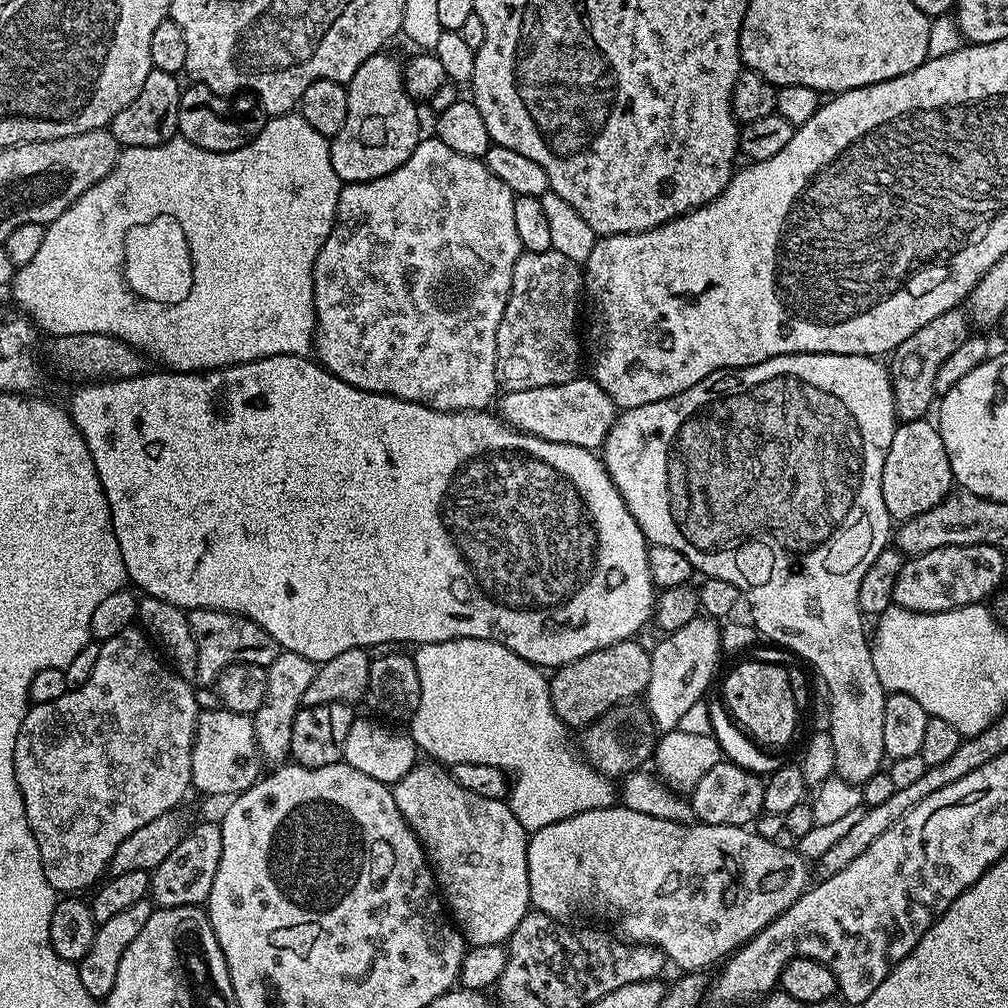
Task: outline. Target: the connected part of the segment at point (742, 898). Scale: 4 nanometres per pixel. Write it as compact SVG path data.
M613 806L602 810L586 810L582 814L574 814L562 822L554 822L550 826L542 826L528 838L526 854L526 870L530 882L529 905L535 911L546 914L561 922L572 922L575 916L585 916L588 920L605 920L617 928L619 939L634 944L647 944L659 948L669 961L680 967L681 973L708 970L711 964L719 965L721 961L732 955L737 948L753 940L770 922L777 920L803 892L808 891L810 864L799 856L799 851L779 849L774 840L760 837L756 831L749 830L739 824L702 824L699 822L676 823L664 821L662 818L640 814L623 806Z

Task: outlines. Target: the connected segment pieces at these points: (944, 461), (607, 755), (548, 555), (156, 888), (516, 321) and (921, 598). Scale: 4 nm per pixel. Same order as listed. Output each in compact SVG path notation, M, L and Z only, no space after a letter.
M931 419L905 420L897 427L894 438L890 442L890 450L886 454L886 462L882 466L882 502L886 502L886 510L893 521L903 522L918 514L926 514L934 506L944 501L944 497L953 491L954 481L950 470L950 458L946 454L946 446L942 446L940 429Z
M621 706L612 708L606 715L583 729L581 740L578 740L582 755L597 772L609 778L624 778L641 767L644 759L654 752L654 729L648 713L643 707Z
M271 356L249 364L216 368L213 372L156 371L160 372L148 370L143 376L135 376L135 378L85 383L73 394L72 404L70 403L72 420L78 426L80 433L84 435L84 441L90 450L90 458L94 458L94 466L98 470L98 478L102 482L102 490L106 494L106 502L110 506L114 534L118 538L118 546L122 550L122 562L127 579L131 583L133 580L137 584L135 587L144 596L162 599L183 610L213 608L219 612L237 612L240 616L258 622L258 626L262 626L262 630L266 630L266 634L270 634L270 638L274 638L274 642L278 642L283 651L302 654L302 658L310 658L317 666L342 654L342 650L354 650L355 648L372 650L375 644L404 646L400 644L408 643L412 644L411 646L419 646L457 640L458 638L482 638L506 646L514 654L518 654L518 658L535 664L541 670L555 670L561 668L563 664L574 662L586 654L597 652L611 644L633 639L637 635L636 631L647 620L649 623L653 619L658 592L650 578L650 566L648 565L650 545L644 539L638 522L634 522L634 514L630 514L630 510L626 506L622 494L614 486L610 474L604 469L603 459L591 448L570 446L562 442L546 442L537 436L518 432L516 429L508 427L499 415L492 413L491 416L491 411L488 410L439 412L397 396L358 390L354 386L342 382L337 376L331 376L315 359L308 356Z
M197 823L186 834L186 838L182 838L182 842L174 846L174 851L164 859L162 866L158 866L150 874L150 899L153 905L156 908L203 905L210 894L210 886L214 886L214 874L218 874L218 862L222 862L222 830L219 823Z
M552 248L545 252L521 251L518 262L514 262L514 272L510 282L510 294L506 298L506 308L502 310L502 322L498 322L498 342L496 343L496 383L504 392L514 390L538 390L542 386L558 386L562 382L577 379L582 364L582 336L576 333L576 311L582 308L582 268L570 262L566 254L558 254Z
M967 544L946 546L905 559L902 574L894 582L892 603L911 612L945 612L987 601L987 596L991 597L1004 580L1004 556L994 546Z

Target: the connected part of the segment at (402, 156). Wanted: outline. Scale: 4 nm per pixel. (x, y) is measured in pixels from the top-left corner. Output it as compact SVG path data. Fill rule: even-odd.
M388 50L375 52L347 82L346 126L331 137L334 174L341 182L377 180L402 166L422 139L417 101L404 88L404 70Z

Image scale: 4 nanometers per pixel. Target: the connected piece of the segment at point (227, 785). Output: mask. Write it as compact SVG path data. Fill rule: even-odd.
M221 708L219 710L203 710L197 715L195 742L192 744L191 750L191 785L195 789L197 787L202 793L212 796L237 796L256 783L261 772L262 761L254 738L253 722L247 713Z

